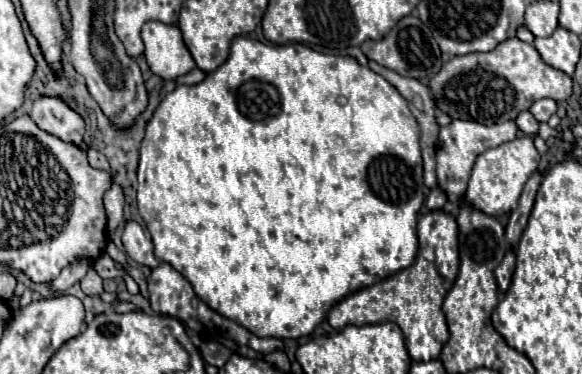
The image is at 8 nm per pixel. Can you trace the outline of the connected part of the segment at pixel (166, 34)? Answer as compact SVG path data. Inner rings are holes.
M148 21L142 27L146 61L152 73L162 79L176 79L196 67L190 51L184 47L180 29L160 21Z

